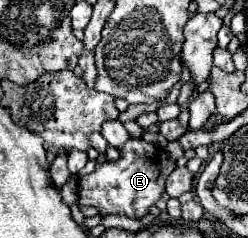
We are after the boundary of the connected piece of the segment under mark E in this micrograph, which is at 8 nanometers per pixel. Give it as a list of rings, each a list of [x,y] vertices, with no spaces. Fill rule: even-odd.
[[[140,138],[128,140],[120,148],[120,158],[116,162],[104,162],[96,166],[92,174],[80,178],[78,202],[84,206],[94,206],[100,216],[124,214],[128,218],[140,220],[148,214],[148,208],[160,200],[164,192],[164,182],[174,168],[174,160],[170,160],[164,150],[158,150],[156,146]]]

